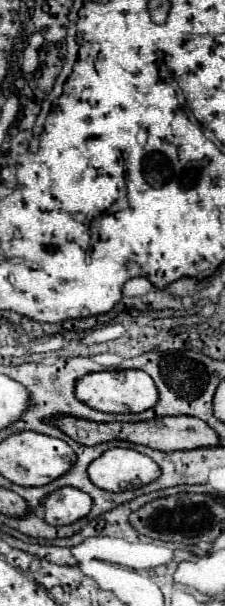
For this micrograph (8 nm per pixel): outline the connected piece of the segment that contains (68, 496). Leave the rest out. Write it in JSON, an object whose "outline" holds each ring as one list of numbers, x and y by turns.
{"outline":[[62,487,42,501,46,513,44,521,50,525,68,525,90,513,92,499,88,493,76,487]]}

